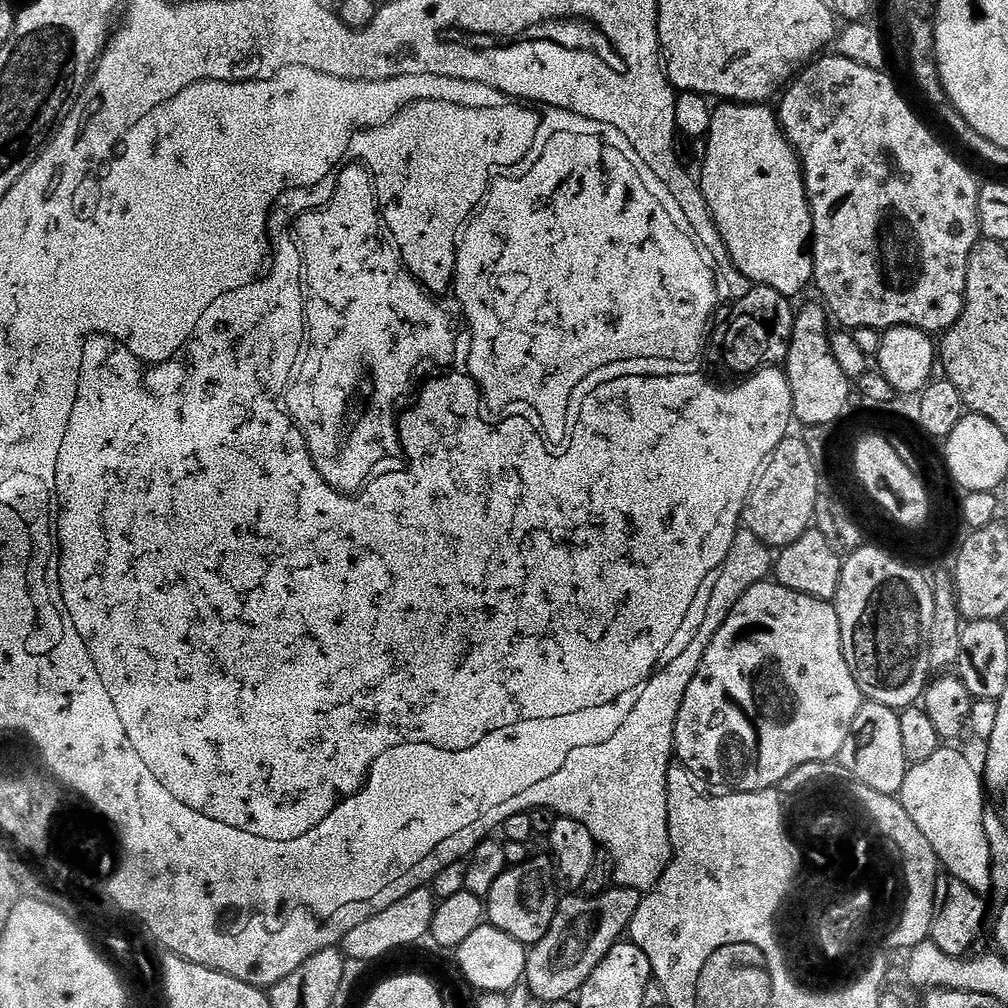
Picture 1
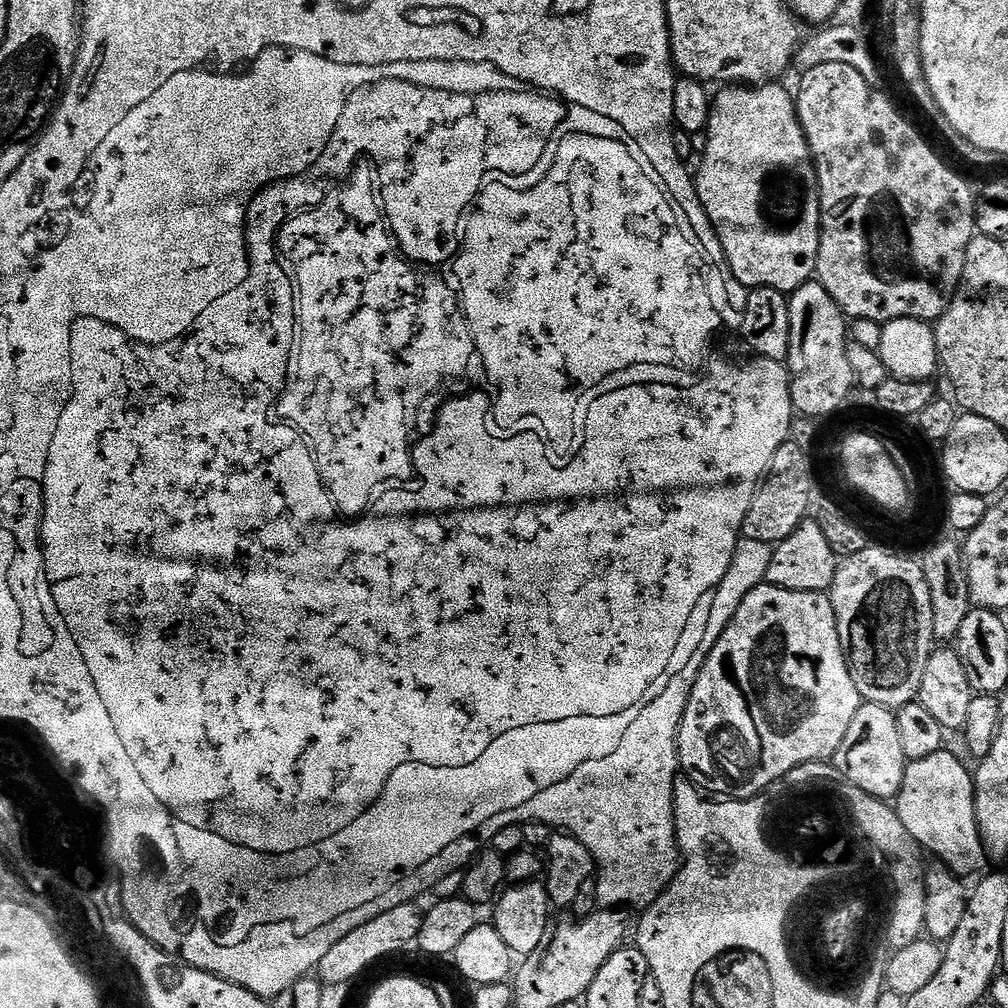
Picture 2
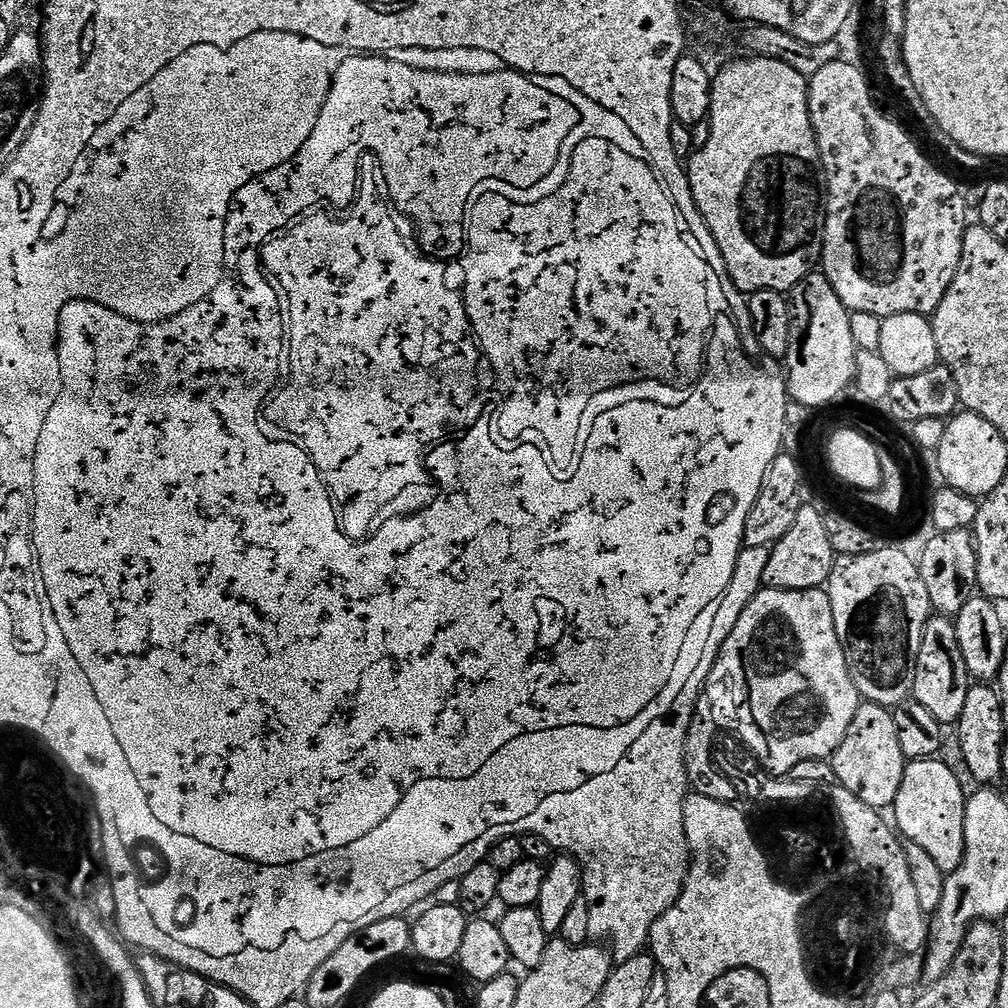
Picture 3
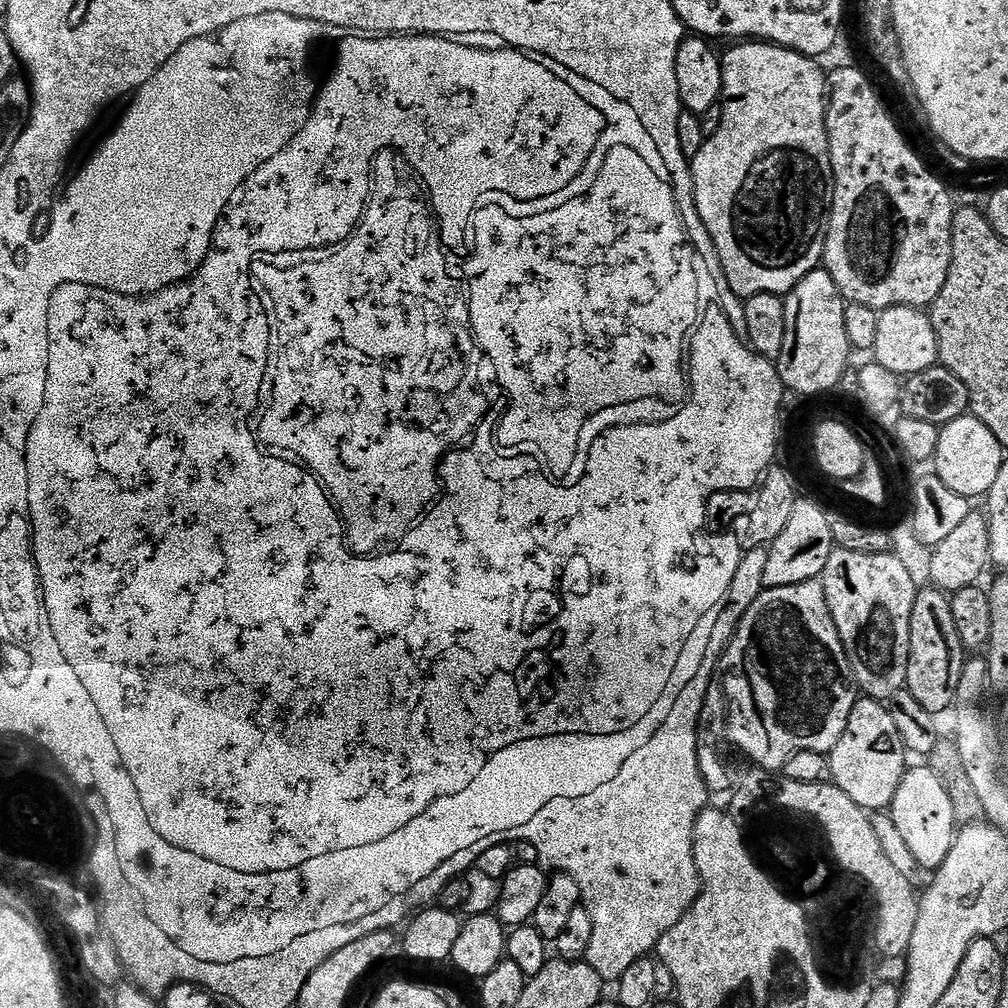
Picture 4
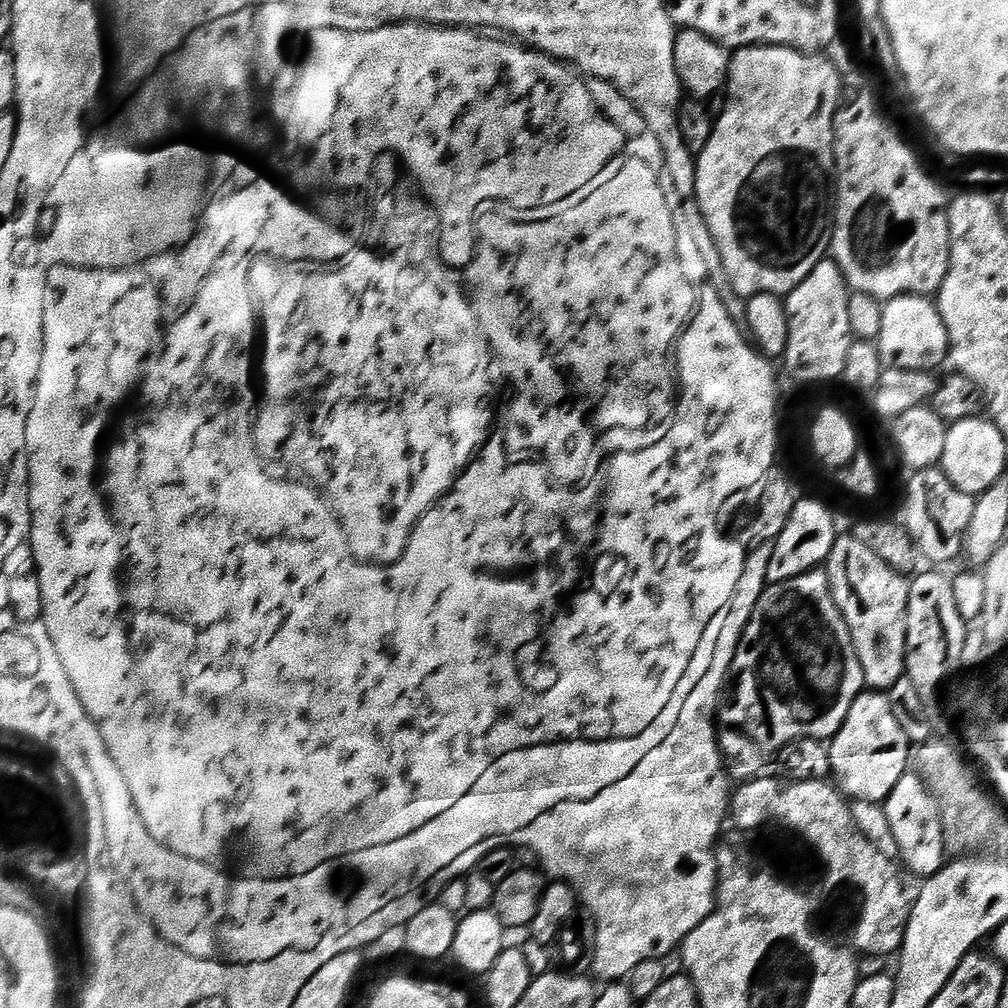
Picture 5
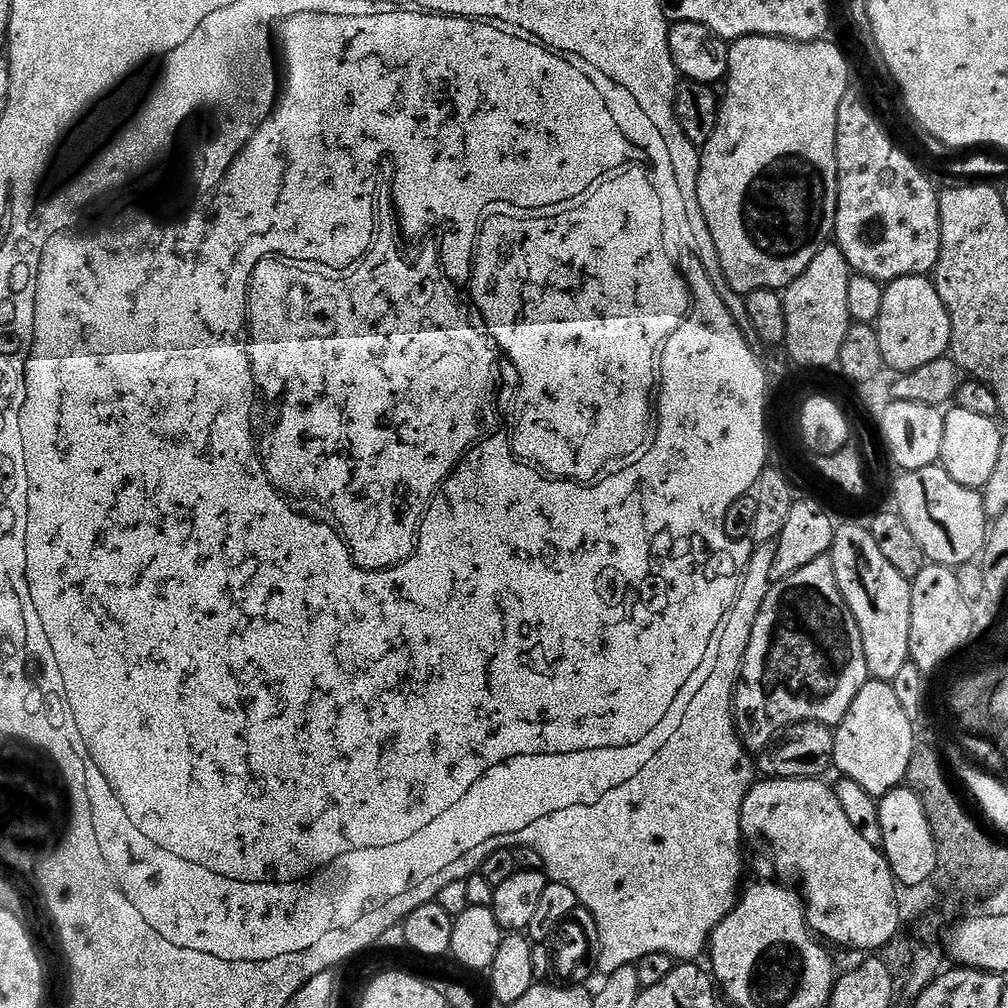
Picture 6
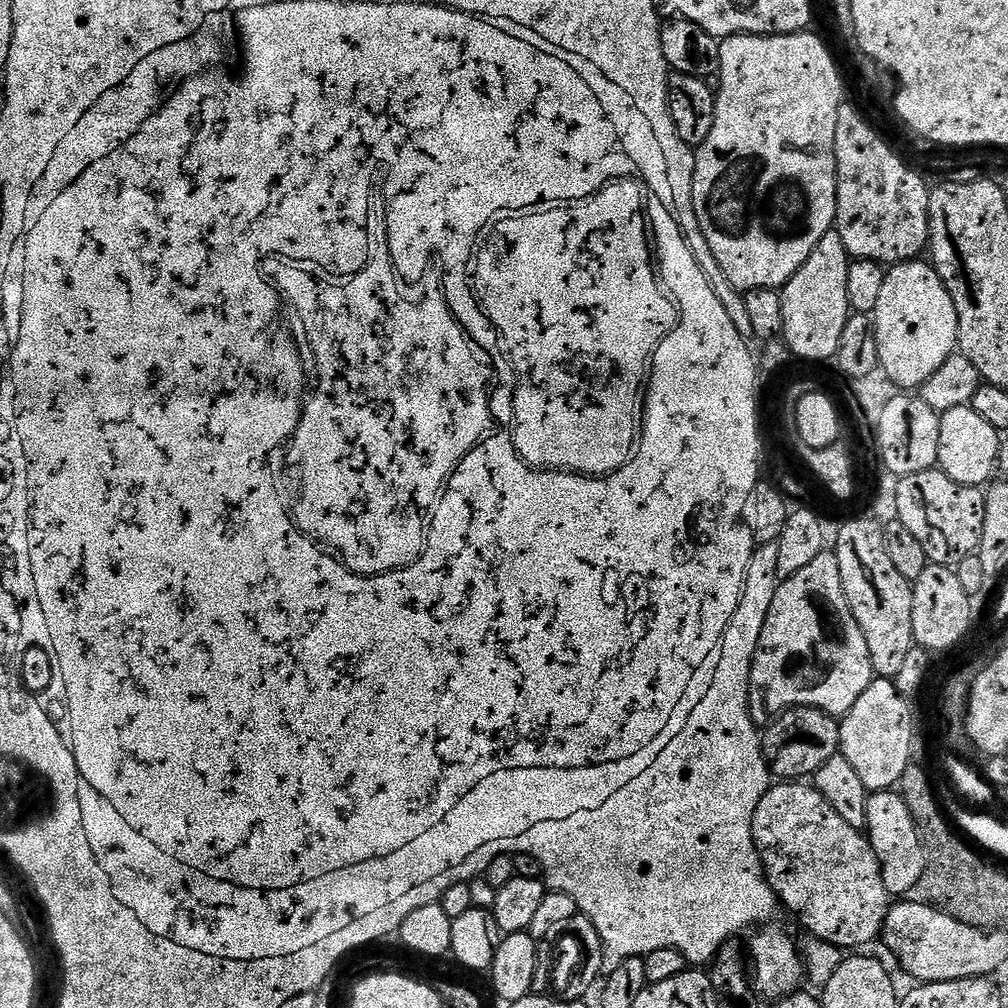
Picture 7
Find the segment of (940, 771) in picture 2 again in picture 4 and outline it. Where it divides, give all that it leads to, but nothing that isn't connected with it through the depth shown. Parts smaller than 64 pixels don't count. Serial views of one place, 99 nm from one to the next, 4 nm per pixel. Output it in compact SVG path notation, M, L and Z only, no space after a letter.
M909 767L892 799L890 815L894 826L898 826L898 834L902 834L906 846L910 846L910 854L914 854L924 868L935 870L946 862L946 854L950 854L950 846L956 839L958 823L952 796L938 773L928 768Z

